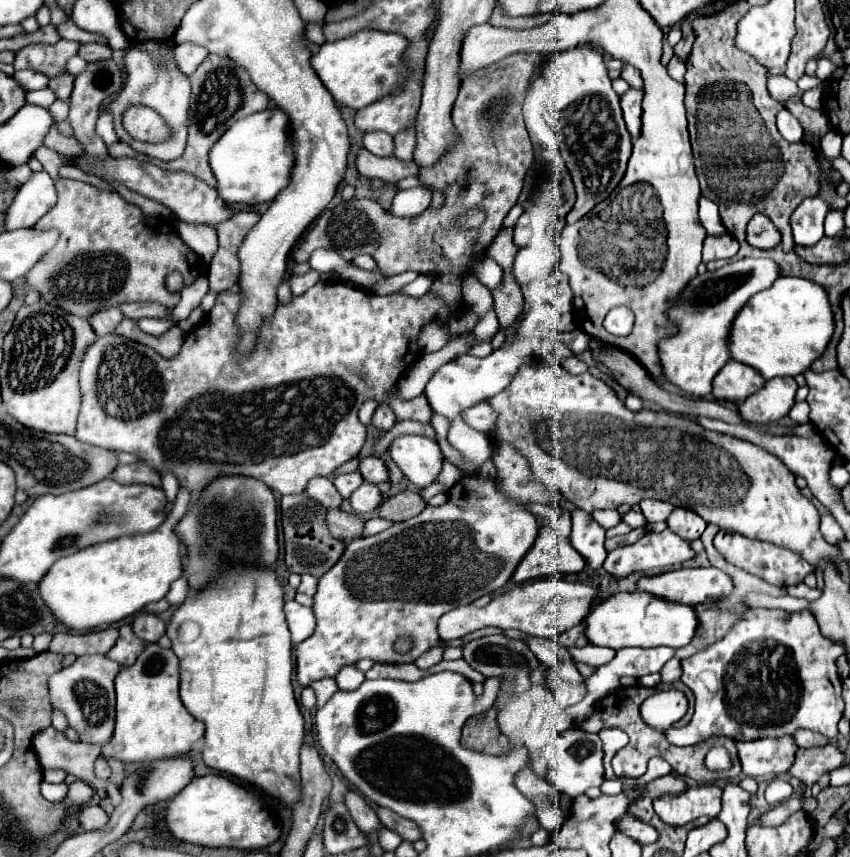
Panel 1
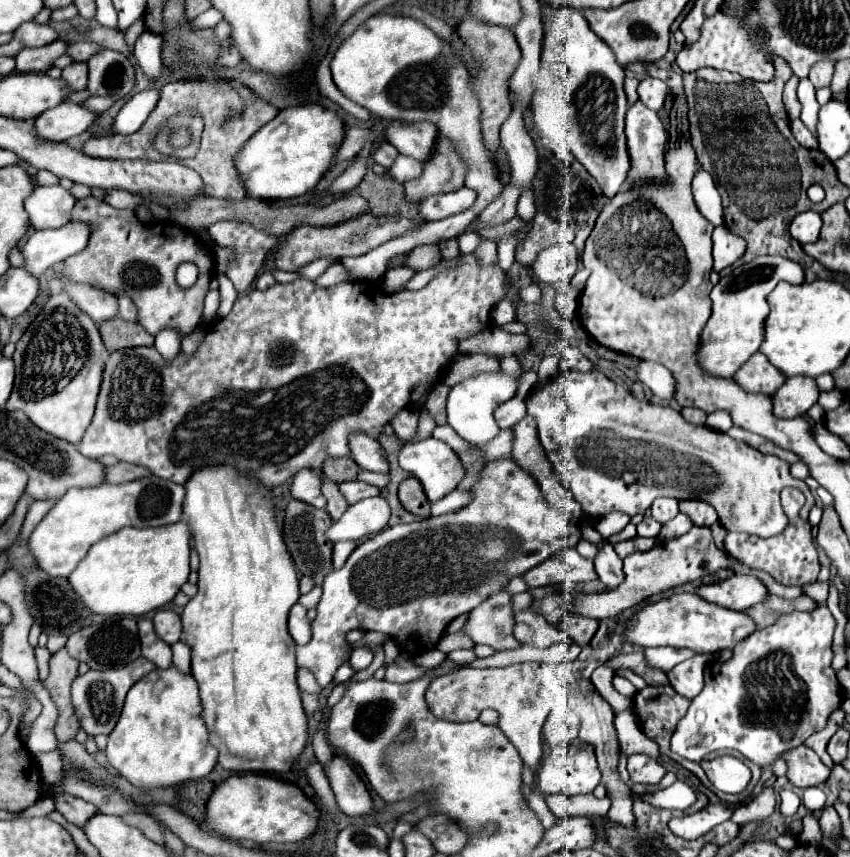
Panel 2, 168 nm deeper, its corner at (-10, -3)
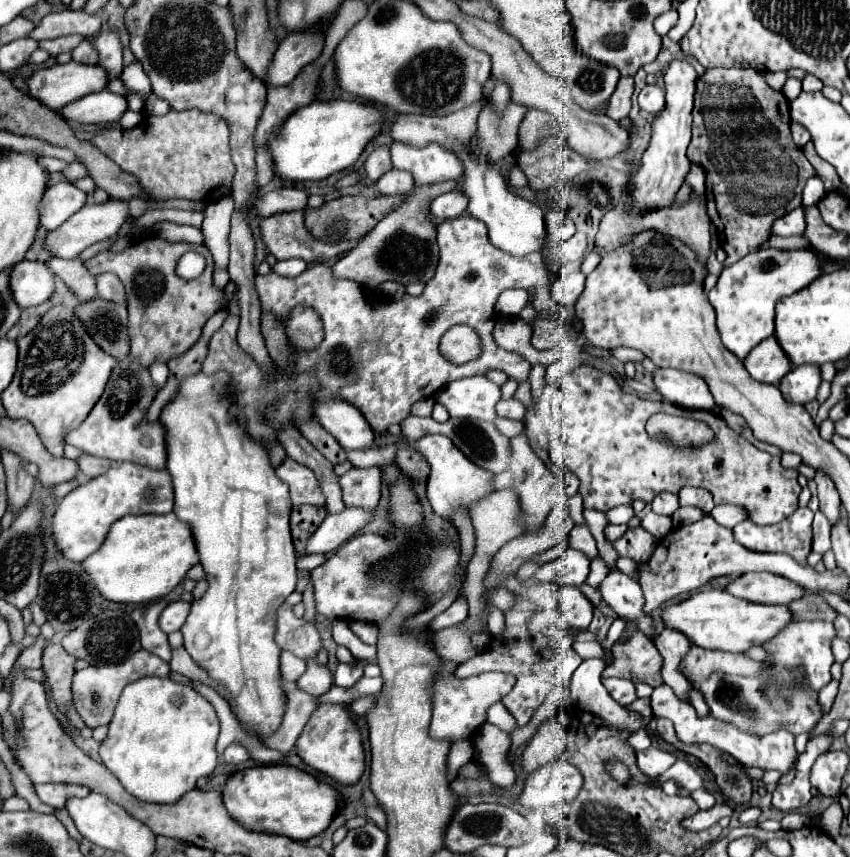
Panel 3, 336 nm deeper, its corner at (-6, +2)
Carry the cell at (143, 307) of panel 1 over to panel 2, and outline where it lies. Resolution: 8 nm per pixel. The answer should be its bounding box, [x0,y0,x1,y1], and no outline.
[118,296,138,322]

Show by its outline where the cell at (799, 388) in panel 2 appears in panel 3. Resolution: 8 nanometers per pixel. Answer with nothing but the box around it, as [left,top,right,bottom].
[780,365,822,405]

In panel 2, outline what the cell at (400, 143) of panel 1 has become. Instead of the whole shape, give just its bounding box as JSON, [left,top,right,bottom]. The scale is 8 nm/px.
[390,156,422,182]

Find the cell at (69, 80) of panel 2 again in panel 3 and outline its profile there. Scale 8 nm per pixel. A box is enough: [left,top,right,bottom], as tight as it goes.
[72,39,98,65]

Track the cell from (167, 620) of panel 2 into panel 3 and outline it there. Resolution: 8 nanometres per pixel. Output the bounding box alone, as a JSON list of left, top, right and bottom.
[160,599,190,633]

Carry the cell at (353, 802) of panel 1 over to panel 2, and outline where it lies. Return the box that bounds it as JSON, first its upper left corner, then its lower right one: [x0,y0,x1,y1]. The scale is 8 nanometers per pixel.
[326,756,376,818]

